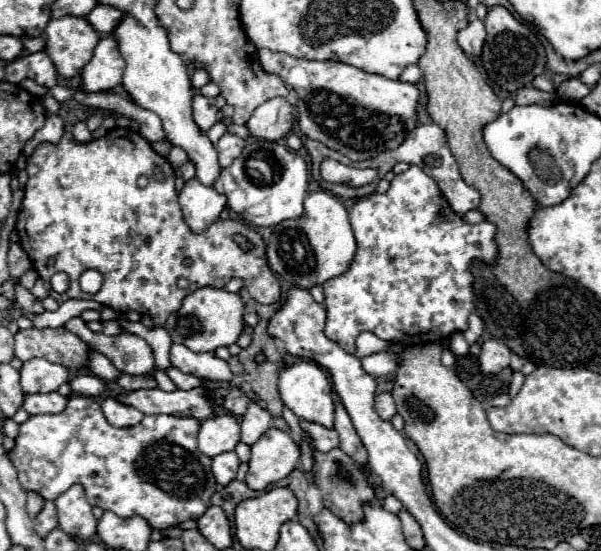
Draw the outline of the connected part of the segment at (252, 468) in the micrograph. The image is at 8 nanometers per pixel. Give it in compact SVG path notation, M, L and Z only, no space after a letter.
M269 428L251 446L249 472L245 478L247 486L261 492L267 486L283 480L295 470L299 456L299 446L287 432L279 428Z

